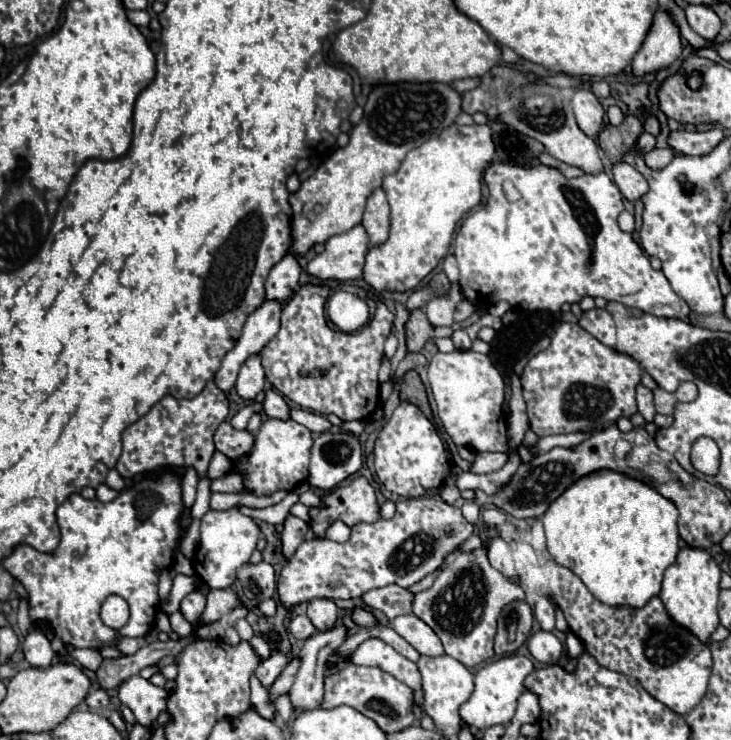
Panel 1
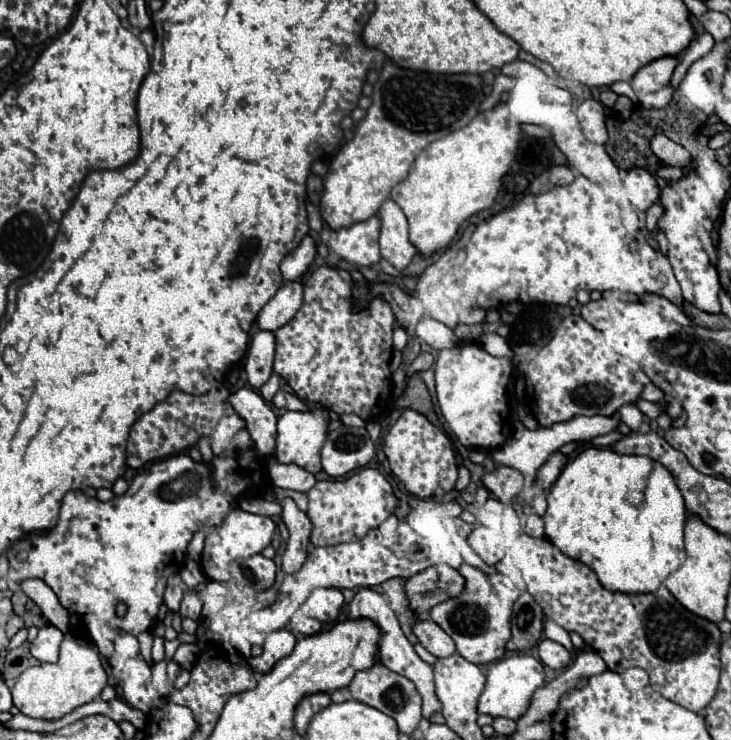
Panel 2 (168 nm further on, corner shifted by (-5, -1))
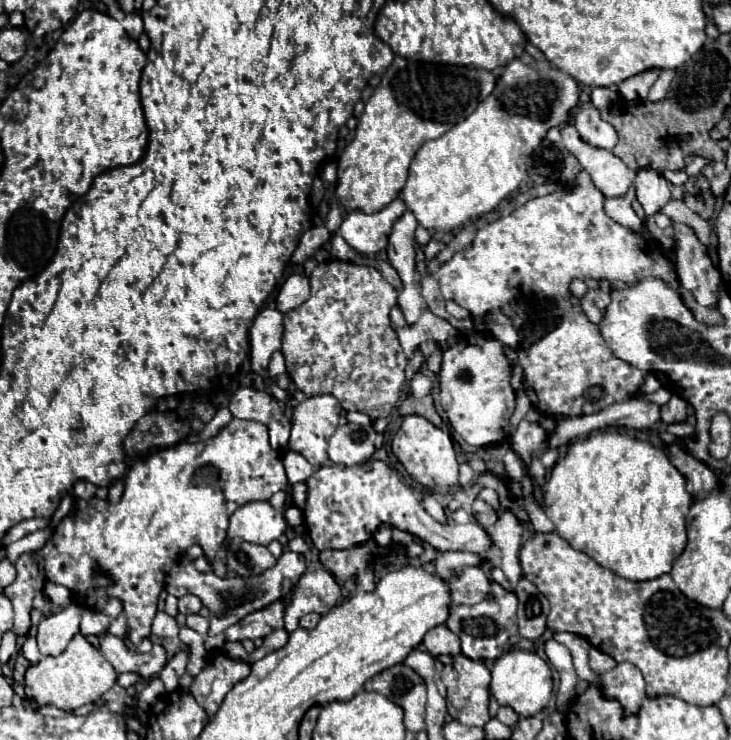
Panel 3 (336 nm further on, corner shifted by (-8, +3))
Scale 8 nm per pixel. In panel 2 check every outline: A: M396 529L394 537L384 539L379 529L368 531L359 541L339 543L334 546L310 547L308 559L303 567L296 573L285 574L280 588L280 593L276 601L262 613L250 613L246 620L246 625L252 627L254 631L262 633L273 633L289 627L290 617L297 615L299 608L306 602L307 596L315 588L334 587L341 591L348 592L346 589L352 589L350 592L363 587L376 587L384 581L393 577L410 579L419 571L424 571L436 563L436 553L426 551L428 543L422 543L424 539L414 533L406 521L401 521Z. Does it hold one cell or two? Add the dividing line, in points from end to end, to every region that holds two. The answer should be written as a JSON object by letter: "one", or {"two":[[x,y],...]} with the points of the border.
{"A":"one"}

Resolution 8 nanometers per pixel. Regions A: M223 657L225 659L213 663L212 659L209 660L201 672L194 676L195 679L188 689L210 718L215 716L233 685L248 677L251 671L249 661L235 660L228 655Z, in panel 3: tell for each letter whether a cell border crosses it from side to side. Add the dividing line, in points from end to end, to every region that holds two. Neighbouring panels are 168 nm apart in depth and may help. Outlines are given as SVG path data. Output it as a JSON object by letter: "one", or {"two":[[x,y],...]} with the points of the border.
{"A":"one"}

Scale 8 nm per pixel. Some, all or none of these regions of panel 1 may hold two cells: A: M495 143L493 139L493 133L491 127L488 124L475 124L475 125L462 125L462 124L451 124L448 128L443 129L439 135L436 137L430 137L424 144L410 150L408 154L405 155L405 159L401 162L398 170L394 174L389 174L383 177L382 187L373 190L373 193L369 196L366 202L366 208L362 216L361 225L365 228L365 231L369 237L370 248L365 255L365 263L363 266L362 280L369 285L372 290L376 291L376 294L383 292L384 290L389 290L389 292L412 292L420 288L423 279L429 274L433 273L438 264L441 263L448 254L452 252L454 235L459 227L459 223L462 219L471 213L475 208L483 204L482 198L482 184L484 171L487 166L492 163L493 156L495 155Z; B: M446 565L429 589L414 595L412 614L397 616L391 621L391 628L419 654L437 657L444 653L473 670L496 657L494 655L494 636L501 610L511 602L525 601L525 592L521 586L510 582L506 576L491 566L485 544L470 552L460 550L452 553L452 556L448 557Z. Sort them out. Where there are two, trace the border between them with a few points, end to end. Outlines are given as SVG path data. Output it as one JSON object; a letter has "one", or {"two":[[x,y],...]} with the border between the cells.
{"A":{"two":[[382,187],[389,206],[388,235],[379,244],[370,245]]},"B":{"two":[[412,612],[437,636],[444,652]]}}

